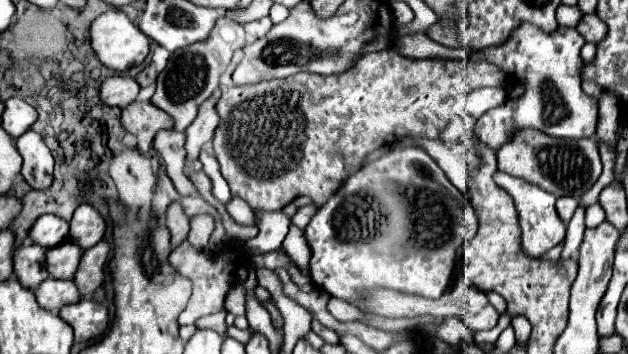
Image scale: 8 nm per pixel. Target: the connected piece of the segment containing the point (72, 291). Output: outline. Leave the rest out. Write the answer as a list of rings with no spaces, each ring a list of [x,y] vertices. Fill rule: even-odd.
[[[47,279],[35,289],[35,295],[39,305],[51,311],[59,311],[63,305],[83,299],[73,279]]]

